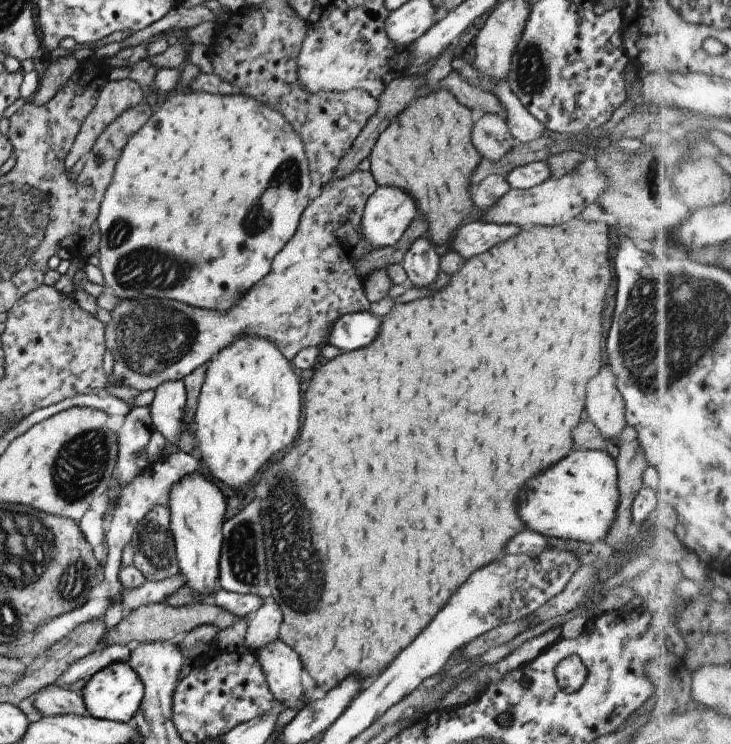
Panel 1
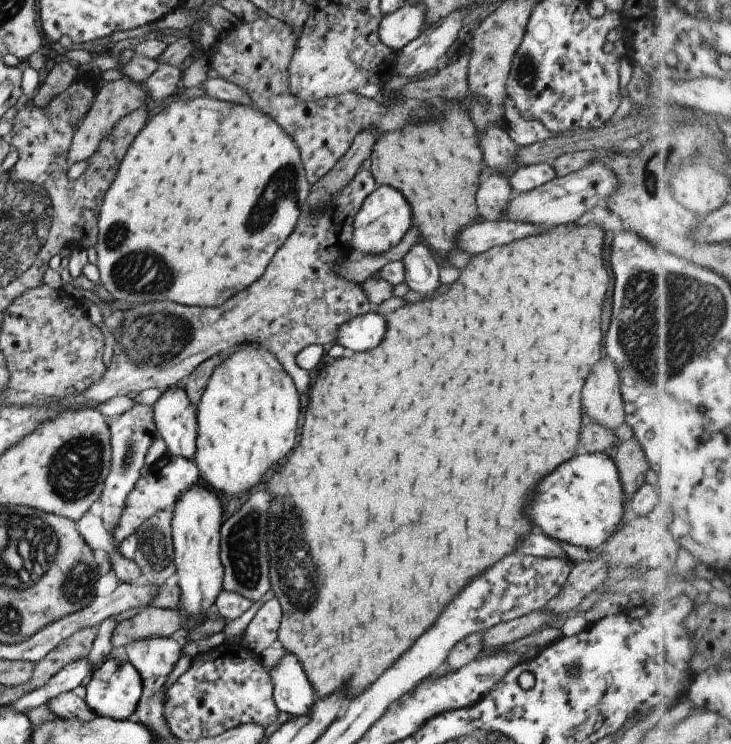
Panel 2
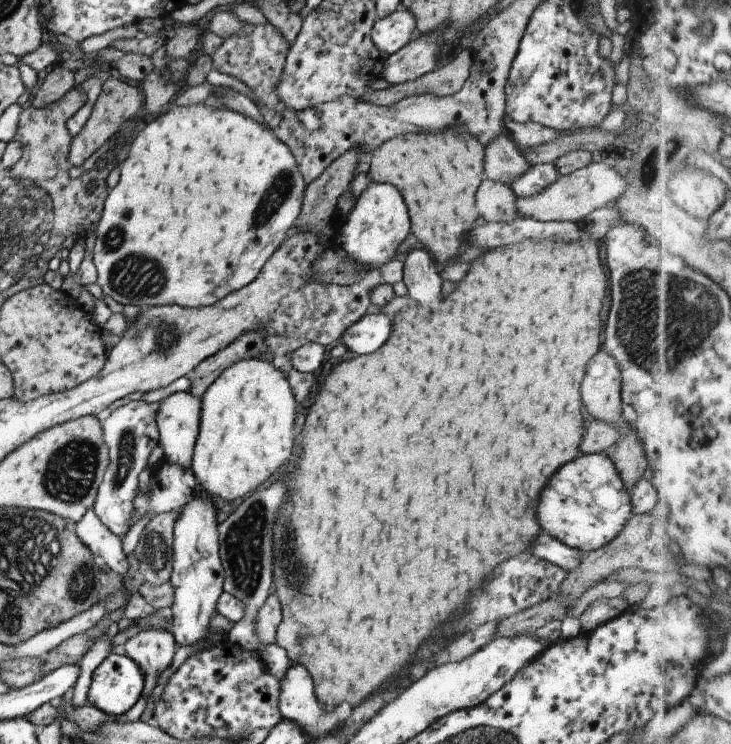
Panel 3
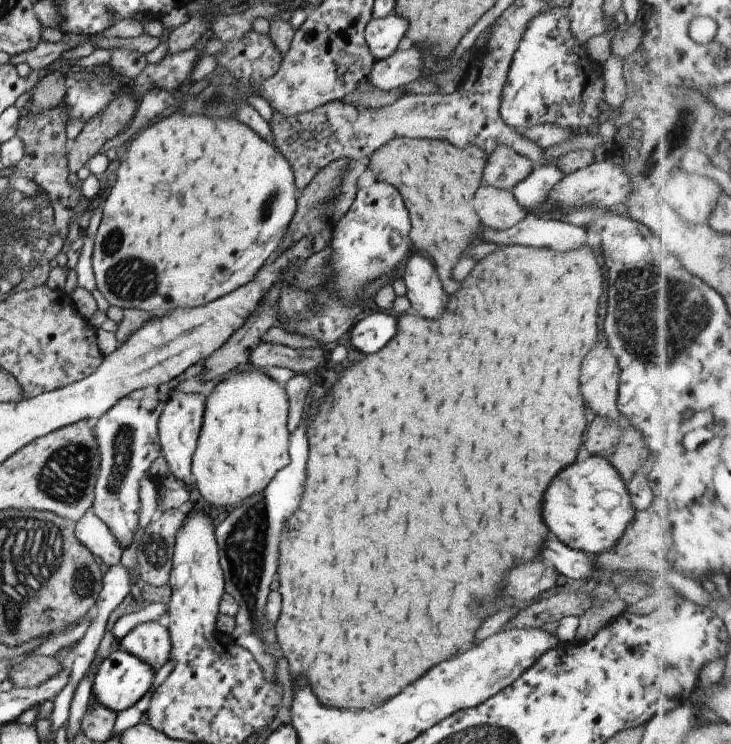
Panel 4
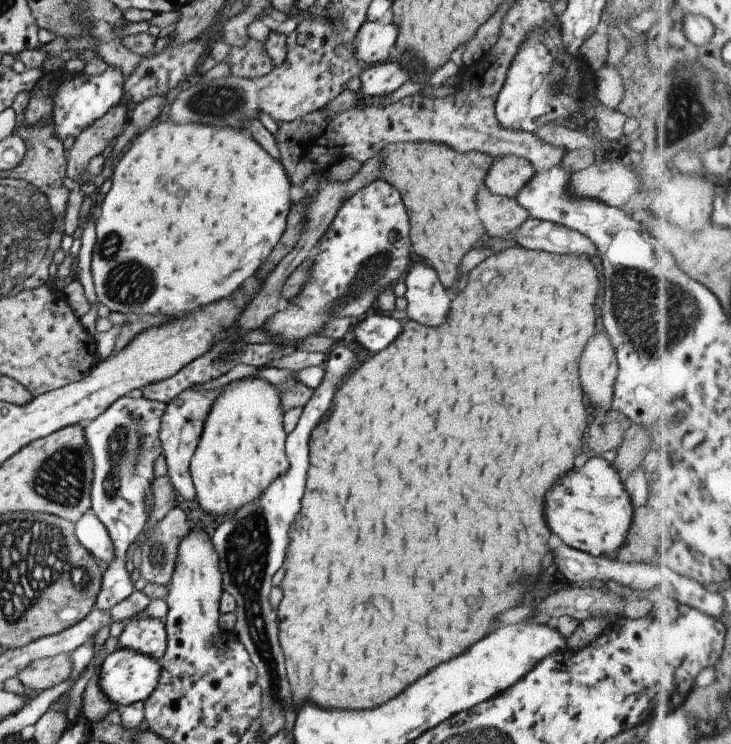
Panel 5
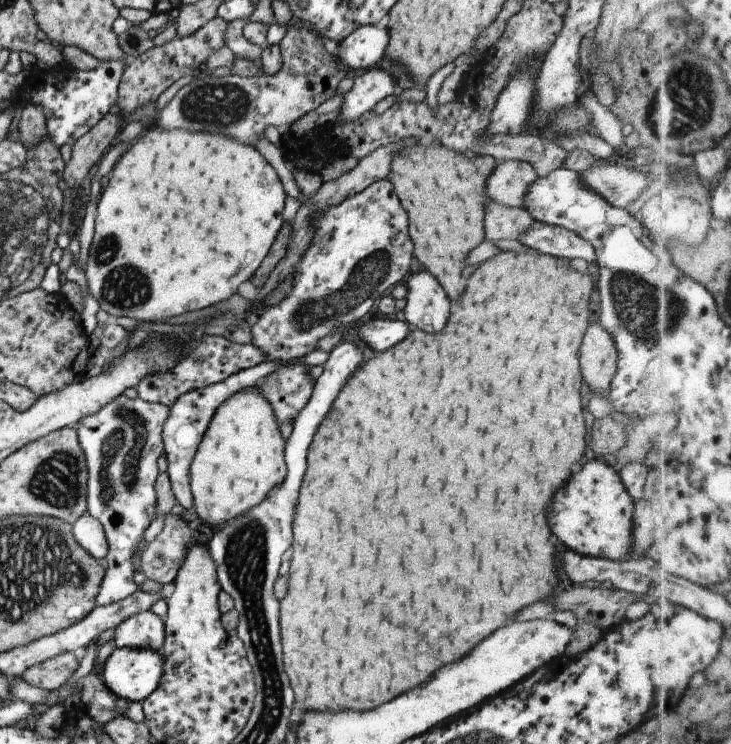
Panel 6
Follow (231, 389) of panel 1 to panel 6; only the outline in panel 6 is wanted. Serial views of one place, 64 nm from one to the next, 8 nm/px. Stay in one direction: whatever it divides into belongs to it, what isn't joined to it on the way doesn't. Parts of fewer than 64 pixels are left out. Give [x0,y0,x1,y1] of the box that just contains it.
[189,386,287,527]

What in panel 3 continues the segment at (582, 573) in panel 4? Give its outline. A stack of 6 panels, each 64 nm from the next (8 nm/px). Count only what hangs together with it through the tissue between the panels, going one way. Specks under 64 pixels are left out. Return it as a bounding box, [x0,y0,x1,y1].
[532,532,581,573]

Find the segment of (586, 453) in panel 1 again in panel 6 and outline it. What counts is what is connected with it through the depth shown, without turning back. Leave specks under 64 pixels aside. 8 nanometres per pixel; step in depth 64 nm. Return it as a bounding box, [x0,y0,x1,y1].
[548,455,634,562]

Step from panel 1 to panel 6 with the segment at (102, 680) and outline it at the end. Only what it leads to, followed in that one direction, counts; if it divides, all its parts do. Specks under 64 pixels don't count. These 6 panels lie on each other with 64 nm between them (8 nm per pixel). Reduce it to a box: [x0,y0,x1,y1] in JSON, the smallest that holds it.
[100,647,164,702]

